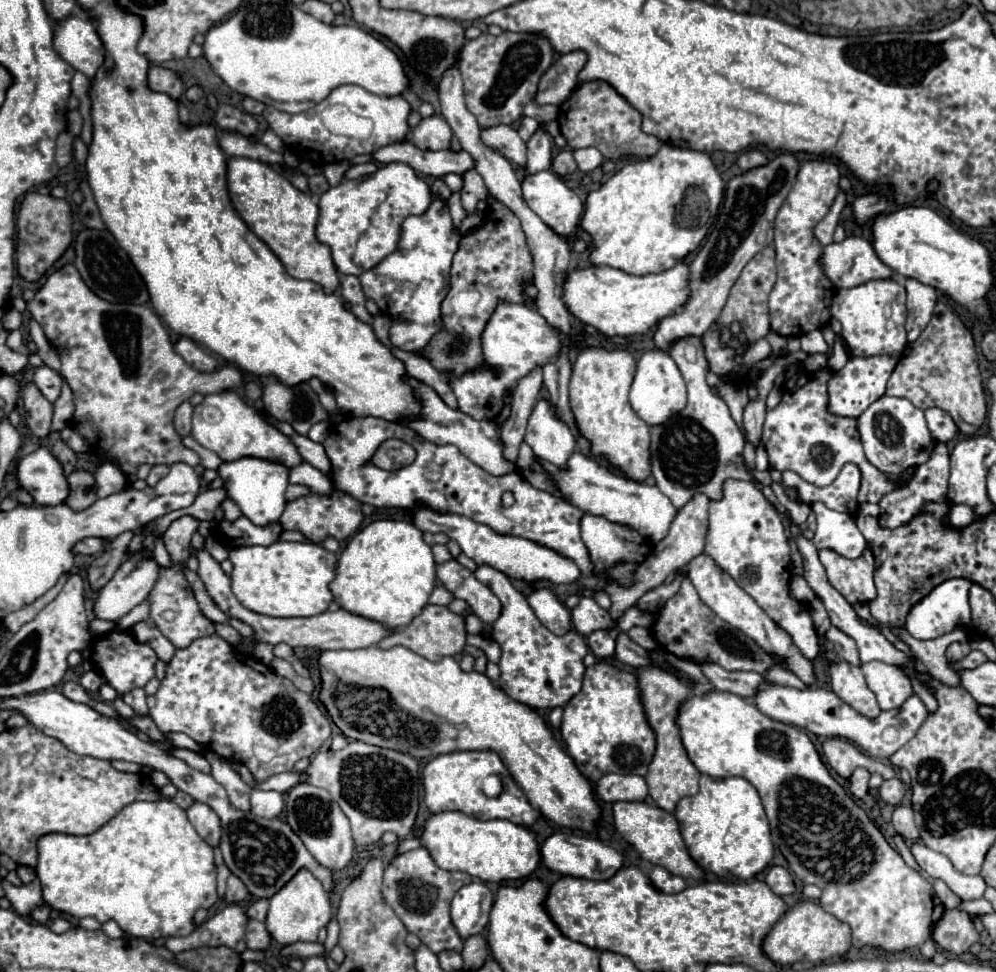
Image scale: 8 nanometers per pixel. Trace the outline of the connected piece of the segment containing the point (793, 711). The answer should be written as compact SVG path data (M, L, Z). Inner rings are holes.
M765 682L759 688L759 692L755 696L755 704L765 716L769 716L773 720L793 724L793 726L813 732L817 736L839 736L839 738L851 740L861 750L865 750L869 756L885 758L885 760L891 754L895 754L903 744L907 744L917 734L919 726L927 718L925 704L915 694L901 708L881 712L879 718L869 720L869 718L861 716L857 710L853 710L849 704L845 704L835 692L827 692L823 688L797 690L797 688L787 688L787 686L775 686L769 682Z

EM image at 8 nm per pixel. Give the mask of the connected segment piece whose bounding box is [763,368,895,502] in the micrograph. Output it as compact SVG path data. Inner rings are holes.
M829 368L805 372L797 380L795 388L785 390L781 402L767 412L763 424L763 446L769 456L769 466L779 472L793 470L811 484L827 486L839 474L841 464L853 462L861 470L859 502L879 502L887 492L895 490L895 484L889 482L887 476L881 474L871 462L867 462L863 446L859 442L857 420L841 418L829 412L827 382L831 376L833 370Z

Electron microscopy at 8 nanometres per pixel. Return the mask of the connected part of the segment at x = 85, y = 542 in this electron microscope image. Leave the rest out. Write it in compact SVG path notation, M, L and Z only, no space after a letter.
M83 538L73 546L73 554L97 554L105 546L103 538Z

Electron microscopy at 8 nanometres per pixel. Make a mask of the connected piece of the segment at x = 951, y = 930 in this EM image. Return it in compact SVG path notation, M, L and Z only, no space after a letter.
M945 910L941 920L933 930L933 940L947 952L963 954L969 950L973 942L977 942L979 934L973 928L973 920L967 912Z

